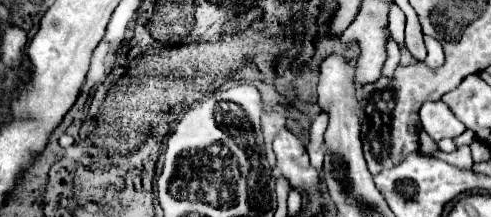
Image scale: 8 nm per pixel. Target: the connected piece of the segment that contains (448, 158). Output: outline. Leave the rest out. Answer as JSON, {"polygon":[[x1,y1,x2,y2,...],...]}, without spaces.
{"polygon":[[458,148,458,150,450,153,437,150,433,153,423,155,438,158,448,164,452,164,452,166,458,166,460,170,468,170,468,168,472,168,472,164,474,164,474,162,472,162,472,156,470,156,470,148]]}

